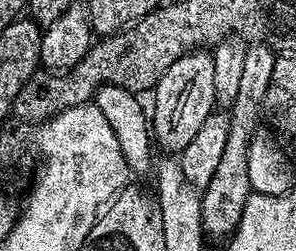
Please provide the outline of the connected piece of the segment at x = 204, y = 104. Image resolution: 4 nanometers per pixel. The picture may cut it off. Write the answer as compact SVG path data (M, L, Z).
M195 50L187 56L181 56L160 78L160 82L152 90L154 96L154 112L152 108L152 136L162 148L167 148L167 153L180 154L192 138L196 138L200 126L204 126L204 118L208 118L210 112L215 111L216 101L214 96L215 79L213 78L213 58L206 50Z

